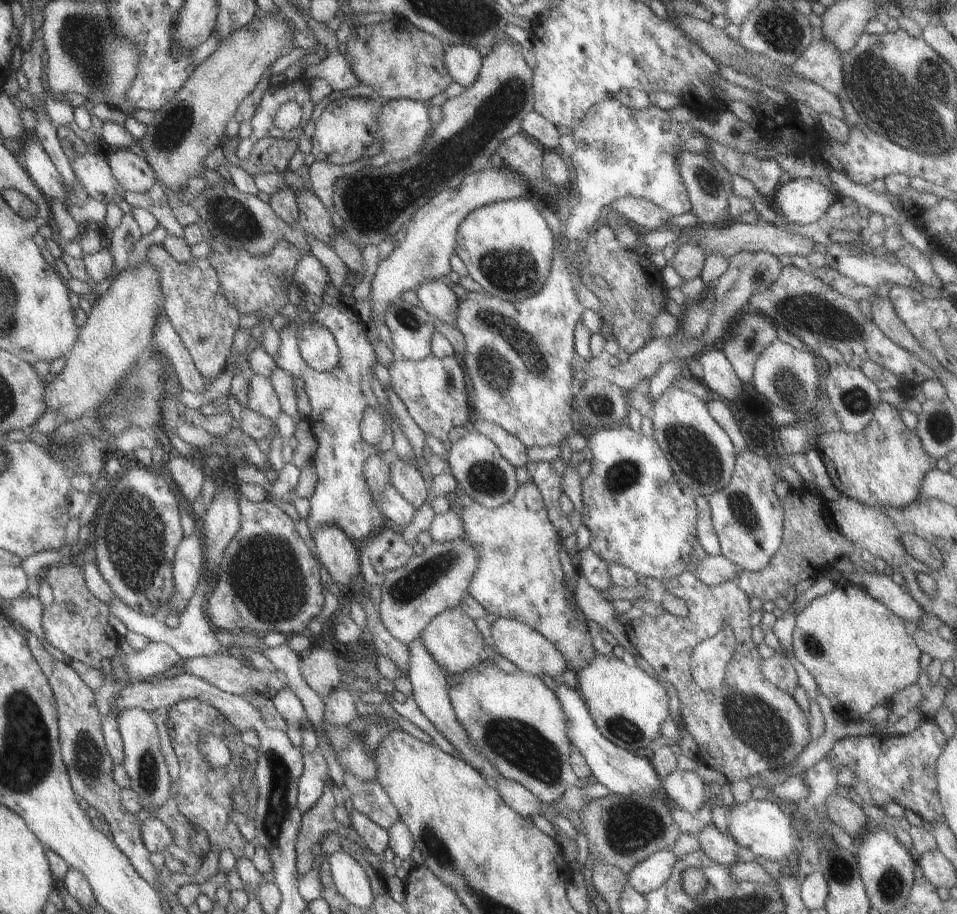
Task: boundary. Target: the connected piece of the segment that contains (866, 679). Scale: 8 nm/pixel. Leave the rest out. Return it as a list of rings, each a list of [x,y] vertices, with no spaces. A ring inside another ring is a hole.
[[[835,585],[833,590],[810,600],[797,614],[792,629],[790,648],[795,658],[809,672],[819,690],[842,719],[857,720],[877,704],[902,688],[916,682],[921,651],[907,634],[903,621],[881,602],[871,598],[861,587]]]

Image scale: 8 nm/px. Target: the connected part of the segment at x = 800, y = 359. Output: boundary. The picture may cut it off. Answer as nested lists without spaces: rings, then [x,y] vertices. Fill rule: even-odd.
[[[776,338],[765,346],[755,359],[749,384],[771,404],[806,417],[816,400],[819,372],[817,355],[808,350],[795,350],[786,342]]]

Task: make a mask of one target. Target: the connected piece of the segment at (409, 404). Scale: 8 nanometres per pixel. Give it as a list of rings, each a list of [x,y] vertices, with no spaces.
[[[431,354],[418,361],[406,361],[396,357],[389,368],[390,387],[402,400],[411,420],[424,432],[446,441],[447,432],[453,426],[464,426],[473,416],[468,402],[467,376],[456,356],[437,358]]]

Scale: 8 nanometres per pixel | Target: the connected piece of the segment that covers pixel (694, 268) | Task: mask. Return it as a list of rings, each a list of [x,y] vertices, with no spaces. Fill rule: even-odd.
[[[677,244],[667,252],[666,264],[686,281],[700,275],[704,258],[704,252],[699,247]]]

